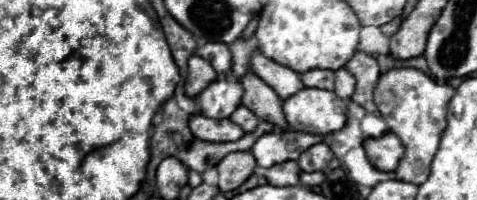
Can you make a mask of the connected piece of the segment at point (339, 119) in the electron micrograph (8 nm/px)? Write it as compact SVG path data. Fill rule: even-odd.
M302 88L284 100L284 116L294 132L326 136L346 124L346 102L330 90Z

